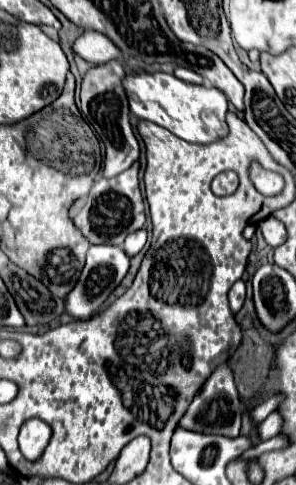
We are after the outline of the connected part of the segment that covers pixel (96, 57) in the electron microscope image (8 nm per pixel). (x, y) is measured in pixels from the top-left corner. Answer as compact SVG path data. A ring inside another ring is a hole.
M85 31L79 39L75 39L73 51L89 63L107 63L121 57L121 49L107 35L97 31Z

